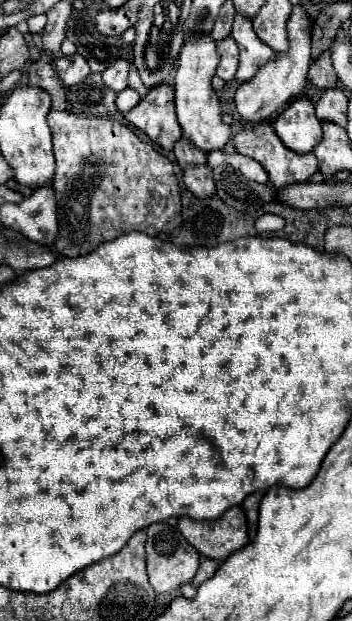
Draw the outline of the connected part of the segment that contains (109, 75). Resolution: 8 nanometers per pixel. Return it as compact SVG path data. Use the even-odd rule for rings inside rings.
M120 59L116 63L112 63L104 73L102 73L104 85L110 87L112 91L120 93L122 89L128 87L128 61Z

